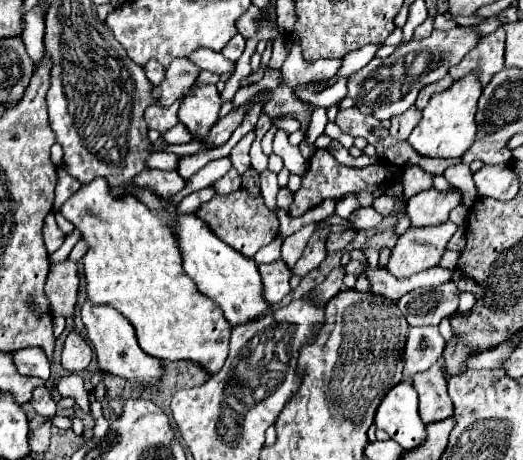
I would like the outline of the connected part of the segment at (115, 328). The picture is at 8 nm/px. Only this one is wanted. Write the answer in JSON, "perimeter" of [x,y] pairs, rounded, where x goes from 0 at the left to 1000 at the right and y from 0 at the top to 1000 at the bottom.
{"perimeter":[[[163,652],[155,665],[155,696],[166,713],[166,735],[185,770],[189,800],[174,824],[180,843],[193,826],[197,809],[212,809],[216,817],[231,817],[239,826],[262,826],[270,835],[293,835],[296,826],[308,822],[312,800],[304,796],[304,783],[277,770],[266,757],[258,717],[235,683],[228,683],[212,665],[197,665],[197,661],[182,665],[170,652]]]}

